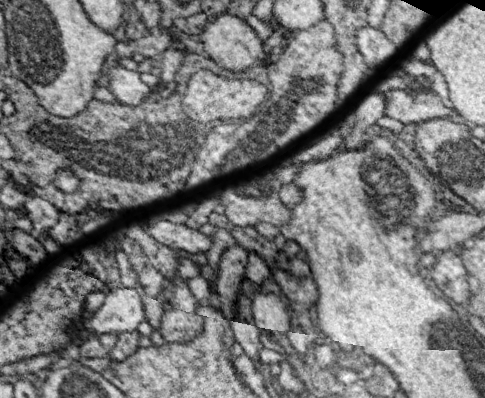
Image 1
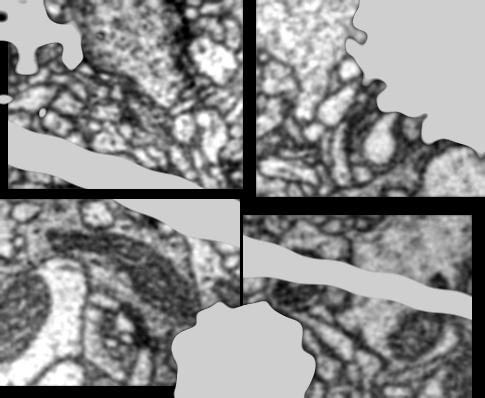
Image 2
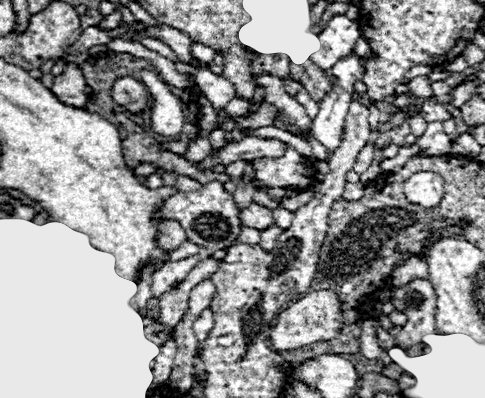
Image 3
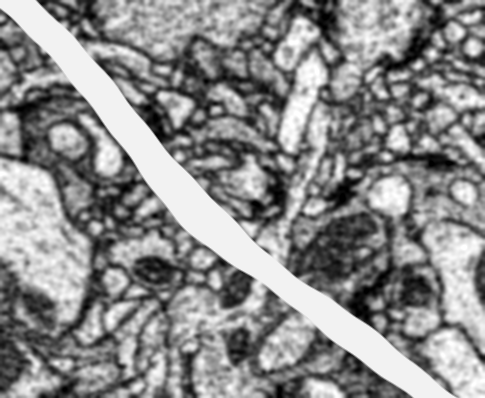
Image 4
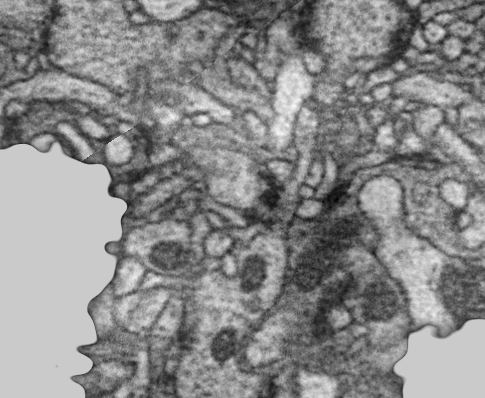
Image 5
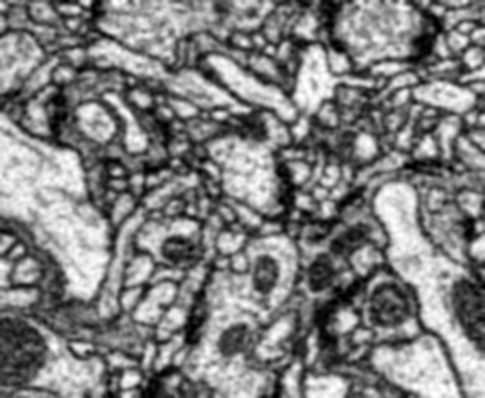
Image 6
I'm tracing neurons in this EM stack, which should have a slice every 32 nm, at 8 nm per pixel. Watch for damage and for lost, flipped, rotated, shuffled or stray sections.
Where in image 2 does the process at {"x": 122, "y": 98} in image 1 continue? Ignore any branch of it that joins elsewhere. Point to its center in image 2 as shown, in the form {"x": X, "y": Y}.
{"x": 124, "y": 323}

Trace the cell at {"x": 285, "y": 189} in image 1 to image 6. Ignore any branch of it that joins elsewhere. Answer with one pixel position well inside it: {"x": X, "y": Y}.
{"x": 142, "y": 268}

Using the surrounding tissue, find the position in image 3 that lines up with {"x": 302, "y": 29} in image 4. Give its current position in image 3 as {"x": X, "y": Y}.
{"x": 341, "y": 26}

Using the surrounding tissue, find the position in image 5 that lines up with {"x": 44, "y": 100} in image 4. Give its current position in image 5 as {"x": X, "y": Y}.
{"x": 24, "y": 113}

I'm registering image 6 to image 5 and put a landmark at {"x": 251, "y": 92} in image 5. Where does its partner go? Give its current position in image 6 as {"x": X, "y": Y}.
{"x": 272, "y": 90}

